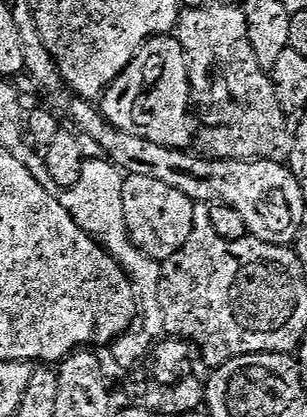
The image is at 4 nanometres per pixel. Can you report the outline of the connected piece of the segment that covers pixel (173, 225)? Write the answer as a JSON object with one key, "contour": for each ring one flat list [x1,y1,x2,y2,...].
{"contour":[[128,175,123,183,123,219,127,219,127,231,134,250,146,253,146,258,160,263,175,255,187,235,193,230,194,202,187,195,159,183,159,179,146,179,143,175]]}

